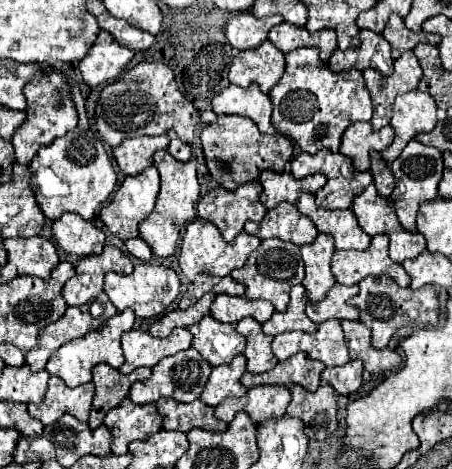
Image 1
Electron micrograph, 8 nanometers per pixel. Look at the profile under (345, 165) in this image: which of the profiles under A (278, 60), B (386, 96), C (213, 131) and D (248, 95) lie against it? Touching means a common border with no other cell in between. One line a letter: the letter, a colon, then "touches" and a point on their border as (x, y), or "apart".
A: apart
B: apart
C: touches (290, 159)
D: apart

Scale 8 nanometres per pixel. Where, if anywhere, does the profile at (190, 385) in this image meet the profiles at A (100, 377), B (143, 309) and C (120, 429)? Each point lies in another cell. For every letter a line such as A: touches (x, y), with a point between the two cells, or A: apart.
A: touches (139, 380)
B: apart
C: touches (140, 403)

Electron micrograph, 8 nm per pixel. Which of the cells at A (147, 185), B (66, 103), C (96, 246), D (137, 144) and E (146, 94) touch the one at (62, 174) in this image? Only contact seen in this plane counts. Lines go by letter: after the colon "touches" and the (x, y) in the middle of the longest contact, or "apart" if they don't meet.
A: touches (106, 201)
B: touches (50, 143)
C: touches (75, 213)
D: touches (113, 162)
E: touches (100, 136)

